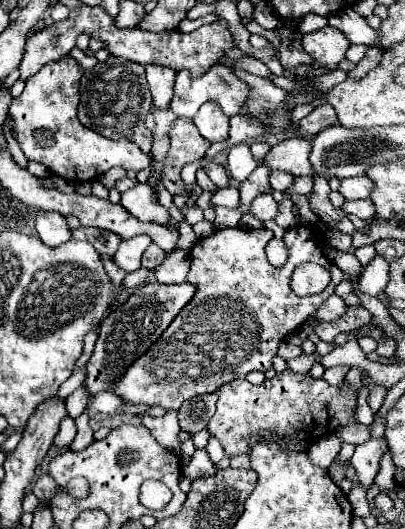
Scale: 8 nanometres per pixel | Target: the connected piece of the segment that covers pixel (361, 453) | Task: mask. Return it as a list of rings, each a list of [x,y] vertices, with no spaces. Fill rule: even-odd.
[[[368,440],[366,444],[360,444],[356,446],[356,452],[352,456],[352,464],[356,468],[356,476],[358,480],[364,484],[364,488],[368,488],[378,470],[380,470],[380,456],[384,454],[386,450],[386,442],[384,440]]]

